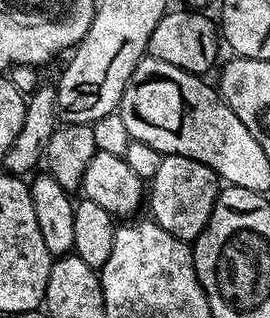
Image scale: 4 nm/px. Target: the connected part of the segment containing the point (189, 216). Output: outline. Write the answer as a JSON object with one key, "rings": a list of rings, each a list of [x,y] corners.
{"rings":[[[175,155],[161,156],[158,175],[150,182],[151,220],[158,222],[170,235],[185,243],[195,242],[196,236],[206,227],[210,211],[222,188],[222,182],[216,172],[206,163],[198,163],[189,157]]]}

